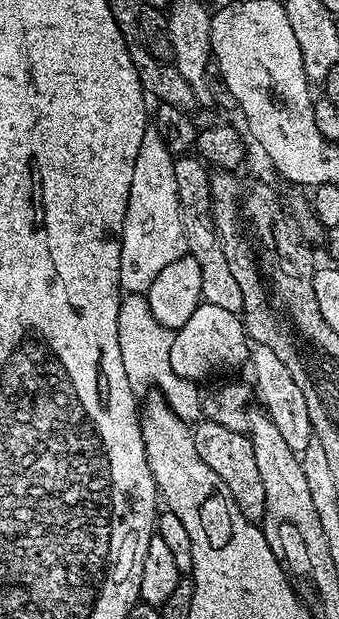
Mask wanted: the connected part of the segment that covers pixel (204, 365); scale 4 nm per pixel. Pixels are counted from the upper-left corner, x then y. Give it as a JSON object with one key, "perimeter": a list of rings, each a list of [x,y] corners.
{"perimeter":[[[200,303],[197,309],[193,309],[193,317],[185,321],[173,334],[173,345],[169,353],[169,361],[173,373],[179,376],[180,380],[187,379],[207,379],[210,375],[215,375],[218,371],[231,371],[234,367],[239,367],[248,362],[249,359],[249,340],[247,331],[243,327],[243,320],[238,314],[229,309],[221,309],[218,305]]]}

